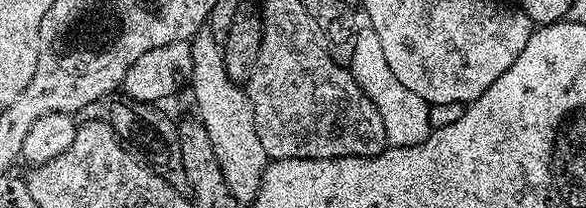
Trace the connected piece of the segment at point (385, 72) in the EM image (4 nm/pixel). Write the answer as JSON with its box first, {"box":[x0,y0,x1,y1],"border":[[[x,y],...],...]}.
{"box":[349,28,432,147],"border":[[[371,28],[359,29],[349,68],[351,74],[355,76],[355,81],[361,87],[361,91],[365,91],[365,95],[369,95],[377,111],[381,111],[381,123],[385,123],[388,146],[413,147],[430,135],[432,127],[427,102],[413,95],[413,91],[409,91],[409,87],[404,87],[397,80],[397,75],[393,75],[385,59],[385,50],[381,48],[381,39]]]}

